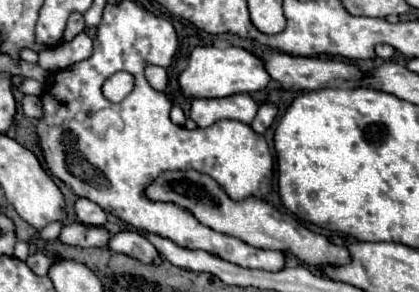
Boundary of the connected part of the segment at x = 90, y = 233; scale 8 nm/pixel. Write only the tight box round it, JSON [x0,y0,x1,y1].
[59,223,111,247]

